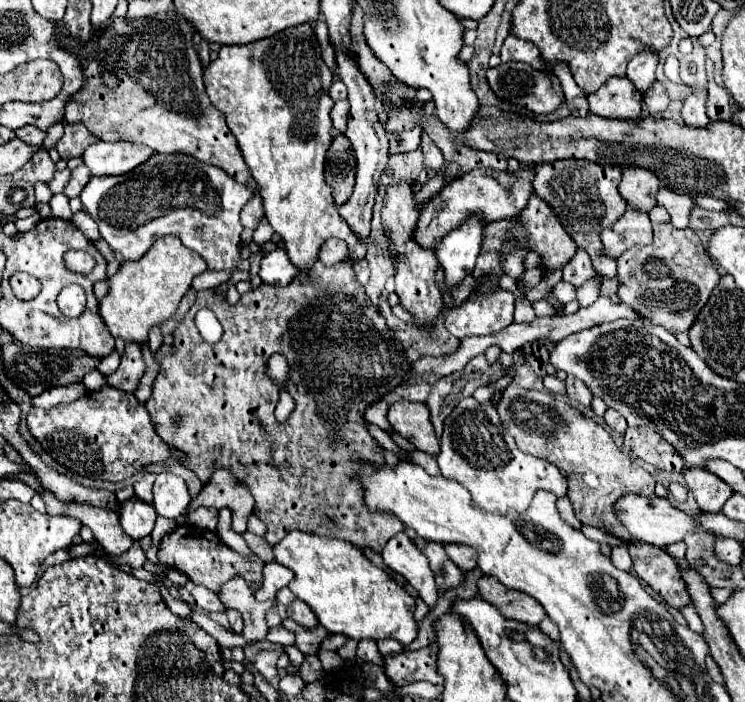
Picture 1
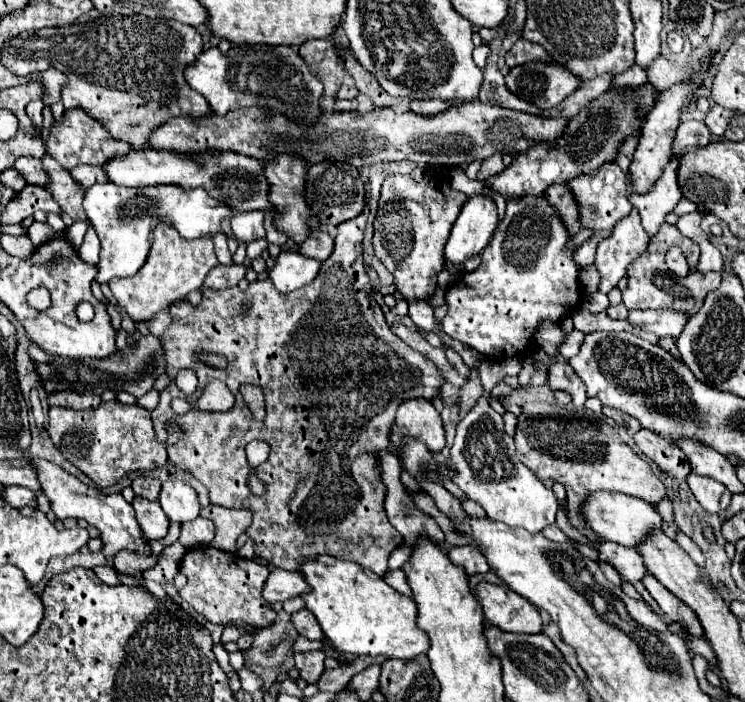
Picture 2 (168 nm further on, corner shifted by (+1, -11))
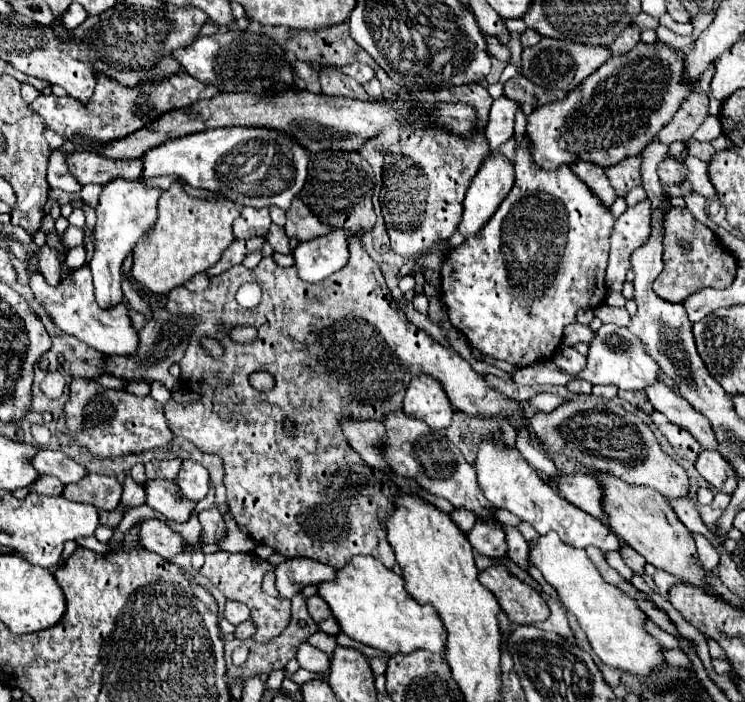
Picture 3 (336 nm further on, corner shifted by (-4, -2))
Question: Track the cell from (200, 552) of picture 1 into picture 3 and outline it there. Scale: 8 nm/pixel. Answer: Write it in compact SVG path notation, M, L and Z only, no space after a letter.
M217 551L213 553L205 565L203 565L203 575L213 579L213 583L225 593L227 599L235 599L245 603L251 609L251 621L255 625L255 633L253 633L253 641L257 643L269 643L271 639L275 639L283 627L289 625L291 621L291 599L283 599L283 597L269 597L263 589L263 575L267 571L275 571L275 565L271 565L269 561L261 559L255 553L227 553L227 551Z

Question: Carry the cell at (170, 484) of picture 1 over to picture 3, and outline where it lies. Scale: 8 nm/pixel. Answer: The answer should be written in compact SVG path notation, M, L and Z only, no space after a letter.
M183 461L177 483L181 487L181 495L191 501L201 501L209 491L209 473L201 463Z

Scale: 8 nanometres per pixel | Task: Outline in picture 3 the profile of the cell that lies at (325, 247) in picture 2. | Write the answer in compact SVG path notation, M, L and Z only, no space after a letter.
M293 199L291 207L287 209L285 215L287 215L287 223L283 229L285 229L287 237L295 237L297 241L309 241L309 239L315 239L315 237L331 231L331 227L327 227L319 219L315 219L315 215L311 215L311 211L299 199Z

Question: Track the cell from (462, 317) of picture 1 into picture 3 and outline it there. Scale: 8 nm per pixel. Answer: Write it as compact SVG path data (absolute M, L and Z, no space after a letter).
M525 135L525 139L515 149L517 179L515 179L513 189L503 199L499 209L495 211L495 215L485 223L485 227L475 235L467 235L463 245L451 249L447 259L443 261L443 267L441 267L441 299L443 299L443 303L445 303L447 311L449 311L447 315L449 315L451 325L457 327L469 339L471 347L475 347L481 353L487 353L487 355L491 355L495 359L501 359L501 361L509 359L507 363L511 363L513 367L529 367L529 365L533 365L533 363L537 363L541 359L553 359L557 347L561 345L563 329L569 323L575 323L577 311L579 309L595 309L605 301L605 295L607 295L605 267L607 267L607 255L609 255L609 235L611 235L613 223L615 223L615 217L611 215L611 209L605 207L601 203L601 199L593 195L593 191L571 171L571 167L565 165L565 167L557 167L555 171L545 171L533 161L529 149L531 149L531 141Z

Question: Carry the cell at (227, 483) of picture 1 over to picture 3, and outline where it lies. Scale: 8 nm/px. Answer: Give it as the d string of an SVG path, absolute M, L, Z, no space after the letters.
M221 505L219 511L223 511L223 517L227 519L227 537L219 543L219 547L223 551L231 551L231 553L253 553L257 543L239 529L239 525L235 523L235 519L229 513L229 507Z

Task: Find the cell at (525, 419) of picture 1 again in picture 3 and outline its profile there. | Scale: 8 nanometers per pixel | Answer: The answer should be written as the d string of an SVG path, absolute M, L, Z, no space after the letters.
M575 397L557 407L553 413L535 413L529 419L529 425L537 435L537 445L553 457L561 473L611 473L631 485L659 489L669 501L687 497L689 493L689 475L673 457L661 449L651 417L619 397Z

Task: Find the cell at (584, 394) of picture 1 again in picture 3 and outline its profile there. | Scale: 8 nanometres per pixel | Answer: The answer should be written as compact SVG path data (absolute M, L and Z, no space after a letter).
M561 345L559 351L555 353L553 363L555 363L561 371L567 371L569 375L577 375L577 373L583 371L583 367L585 367L585 357L583 357L575 347Z

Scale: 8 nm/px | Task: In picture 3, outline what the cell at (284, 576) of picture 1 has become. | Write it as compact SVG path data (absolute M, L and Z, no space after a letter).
M287 559L275 567L277 575L277 589L281 597L293 597L297 591L301 591L305 585L311 583L323 583L335 579L337 569L313 559Z

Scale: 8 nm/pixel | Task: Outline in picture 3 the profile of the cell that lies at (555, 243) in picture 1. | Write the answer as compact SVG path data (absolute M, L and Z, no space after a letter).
M577 161L571 165L571 169L587 183L587 187L591 187L591 191L595 191L595 195L599 195L603 199L603 203L607 203L607 207L613 205L617 195L615 195L615 189L611 187L611 183L607 181L605 167L597 165L597 163L589 163L589 161Z

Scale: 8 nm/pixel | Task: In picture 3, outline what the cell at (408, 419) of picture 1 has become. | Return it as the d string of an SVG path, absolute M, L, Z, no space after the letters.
M417 375L411 379L405 393L403 411L425 421L431 429L447 429L451 425L453 407L441 383L431 375Z

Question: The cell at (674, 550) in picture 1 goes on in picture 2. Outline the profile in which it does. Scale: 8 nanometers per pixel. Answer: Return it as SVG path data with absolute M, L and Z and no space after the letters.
M678 532L674 540L676 540L676 542L682 546L682 550L684 550L684 552L686 552L686 554L688 554L688 556L690 556L690 558L692 558L692 560L698 564L698 566L702 566L704 556L702 556L702 552L698 550L698 546L696 546L696 544L694 544L694 542L692 542L692 540L686 536L686 534L680 534L680 532Z

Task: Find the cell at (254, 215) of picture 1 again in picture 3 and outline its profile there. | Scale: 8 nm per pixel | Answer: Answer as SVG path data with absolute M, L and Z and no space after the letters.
M243 207L241 215L233 223L233 233L237 239L249 239L255 235L265 237L269 233L269 225L271 225L269 209Z

